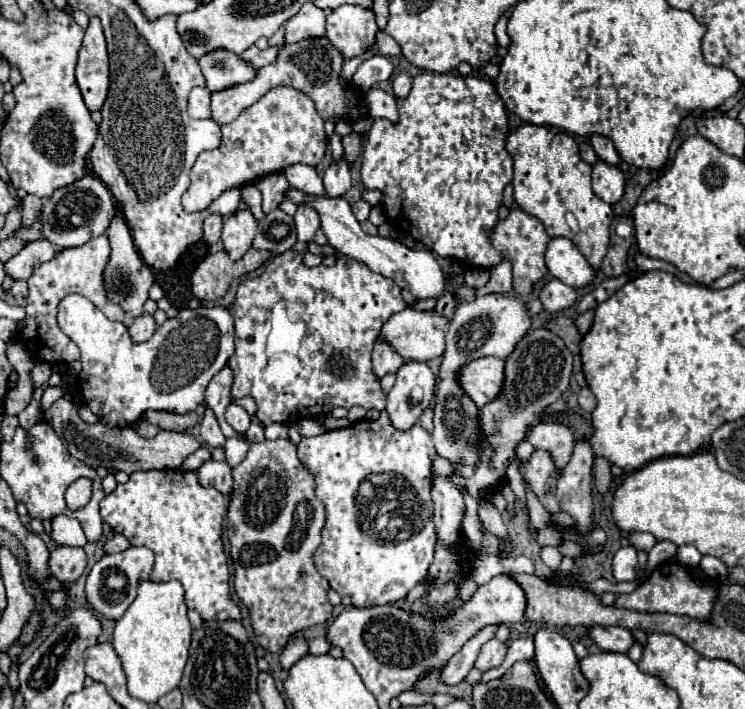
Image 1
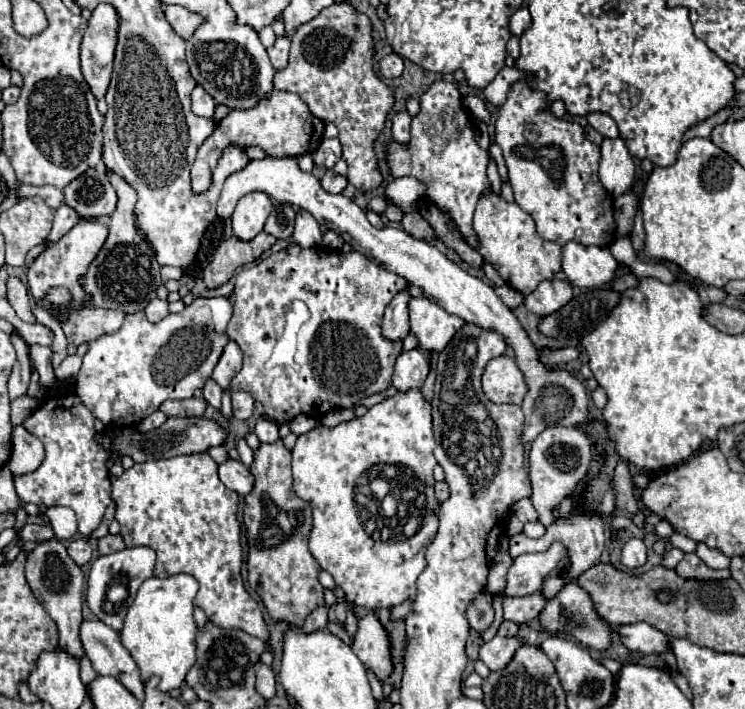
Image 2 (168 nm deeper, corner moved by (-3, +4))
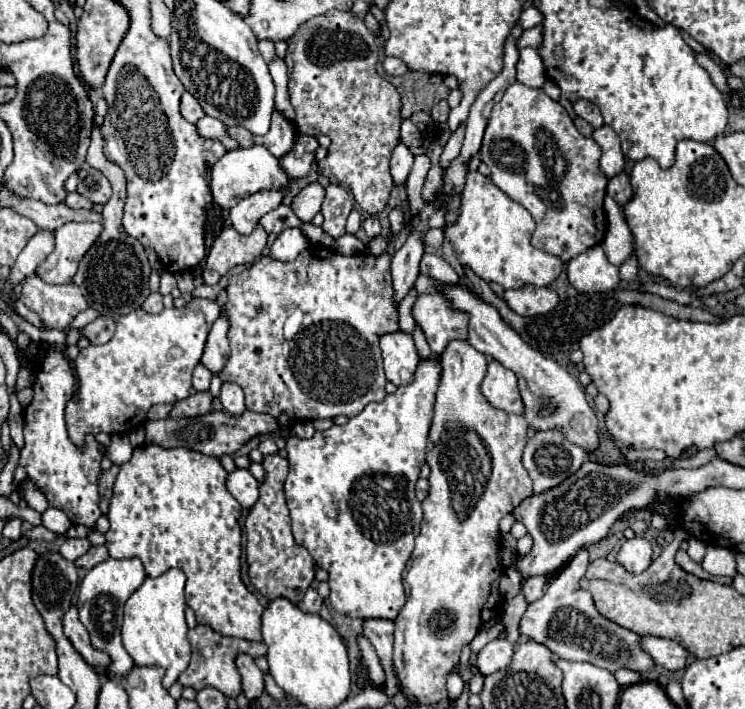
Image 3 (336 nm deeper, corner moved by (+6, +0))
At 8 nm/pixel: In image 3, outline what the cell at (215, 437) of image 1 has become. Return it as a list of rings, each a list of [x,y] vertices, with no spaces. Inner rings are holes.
[[[199,363],[199,365],[195,367],[195,371],[193,371],[193,387],[195,387],[197,391],[207,391],[211,377],[213,377],[213,373],[211,373],[203,363]]]

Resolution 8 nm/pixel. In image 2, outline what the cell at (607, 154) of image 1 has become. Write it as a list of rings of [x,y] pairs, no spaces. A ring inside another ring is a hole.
[[[594,113],[594,115],[588,115],[588,123],[606,139],[616,139],[618,137],[618,127],[614,123],[614,119],[610,119],[608,115],[602,115],[602,113]]]

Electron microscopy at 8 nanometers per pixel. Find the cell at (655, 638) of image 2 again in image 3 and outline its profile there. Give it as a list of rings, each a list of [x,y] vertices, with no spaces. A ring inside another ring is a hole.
[[[643,637],[641,645],[645,647],[645,651],[649,651],[653,655],[653,659],[657,661],[657,665],[663,665],[669,671],[685,669],[687,661],[691,657],[685,647],[681,647],[677,641],[671,641],[671,639]]]

